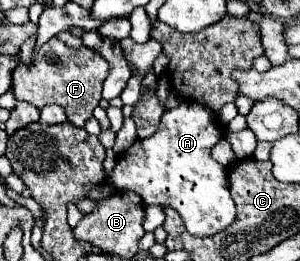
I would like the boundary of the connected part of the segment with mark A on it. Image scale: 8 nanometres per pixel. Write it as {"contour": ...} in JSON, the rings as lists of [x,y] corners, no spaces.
{"contour":[[[180,104],[166,110],[154,136],[136,140],[116,162],[110,180],[116,190],[136,192],[146,206],[172,206],[192,236],[214,236],[236,220],[236,206],[228,190],[226,168],[212,160],[210,150],[222,138],[220,124],[200,104]]]}

